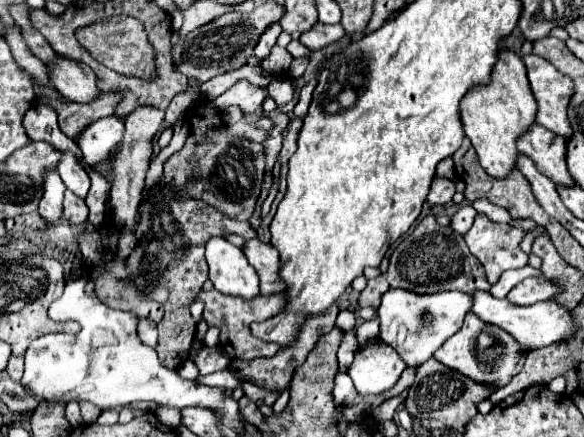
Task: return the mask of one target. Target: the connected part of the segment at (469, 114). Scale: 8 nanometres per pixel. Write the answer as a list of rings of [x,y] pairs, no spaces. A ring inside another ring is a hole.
[[[501,51],[495,63],[491,85],[479,85],[471,89],[461,101],[461,121],[465,135],[471,139],[481,167],[495,179],[505,179],[517,167],[517,139],[535,123],[537,101],[529,89],[527,69],[519,55]]]

